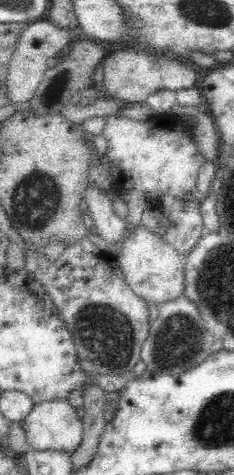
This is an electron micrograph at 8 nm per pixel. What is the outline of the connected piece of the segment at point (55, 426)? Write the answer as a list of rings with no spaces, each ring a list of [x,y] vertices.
[[[68,399],[36,403],[24,431],[32,450],[38,451],[75,452],[83,435],[82,420]]]

